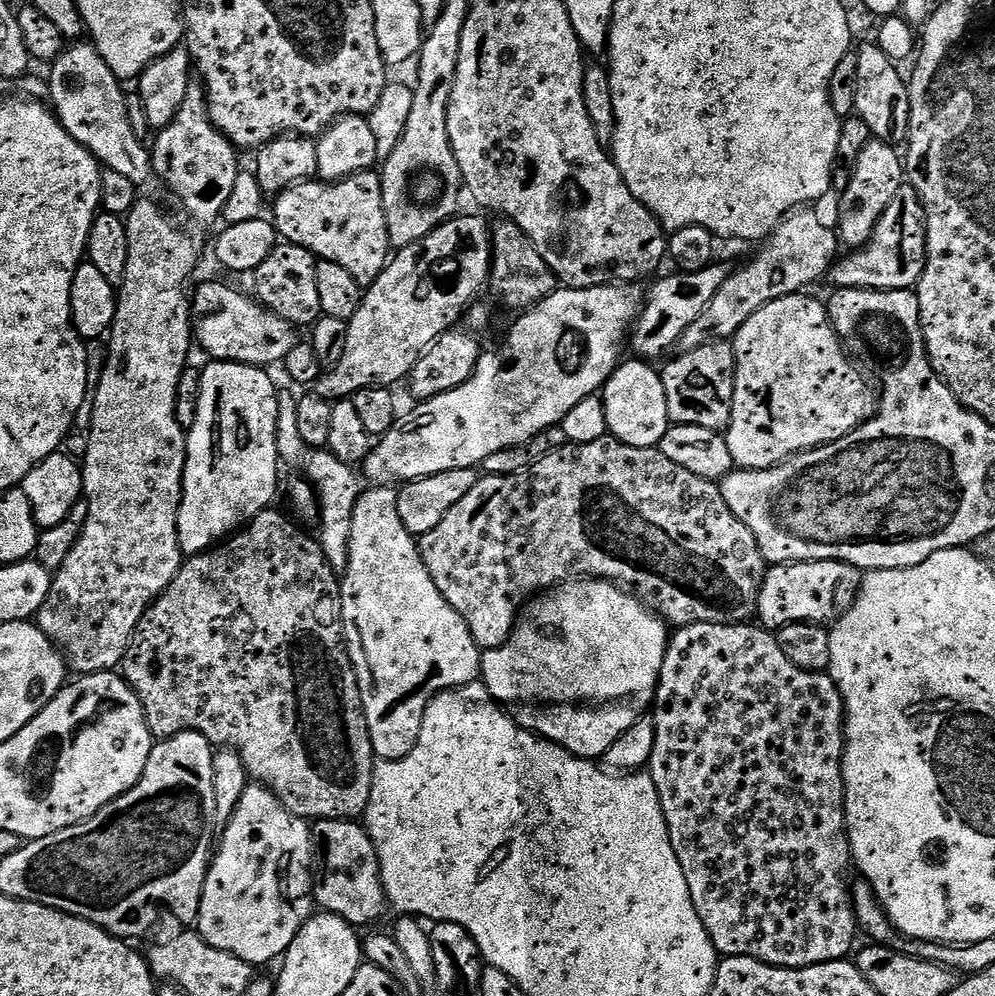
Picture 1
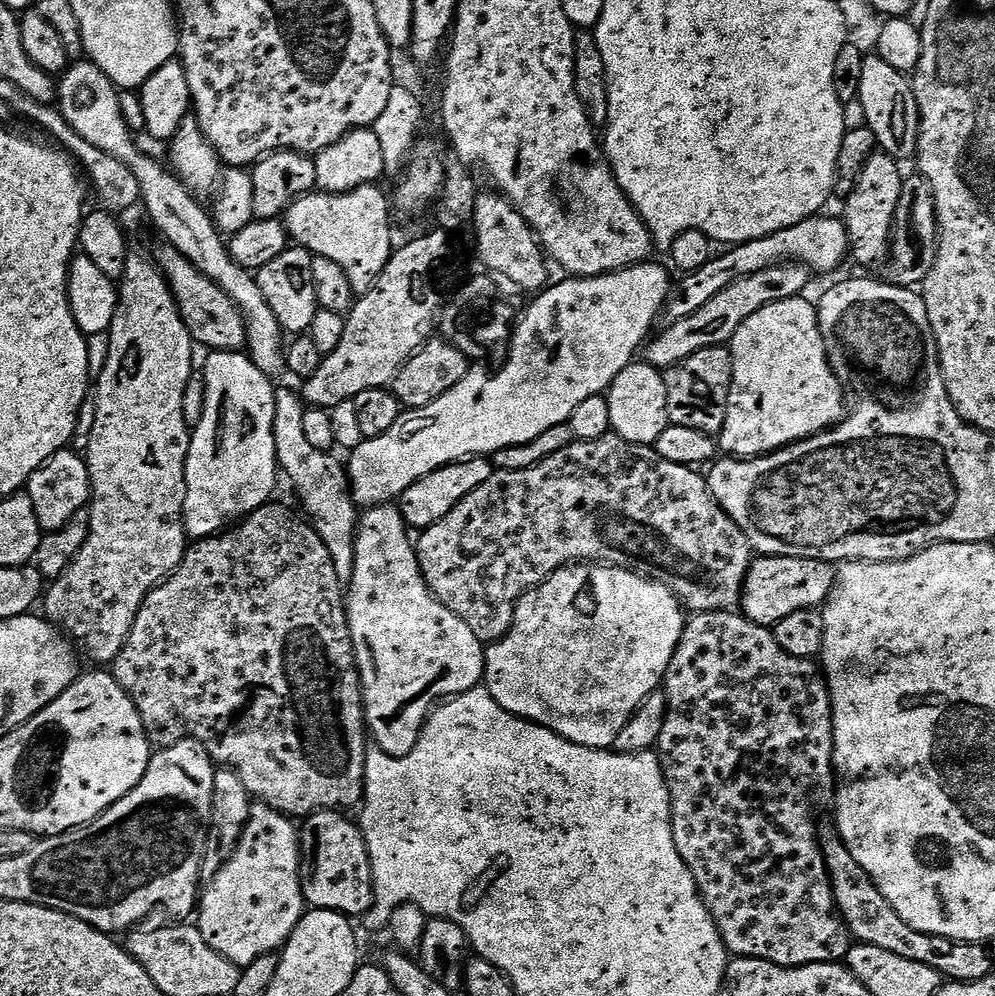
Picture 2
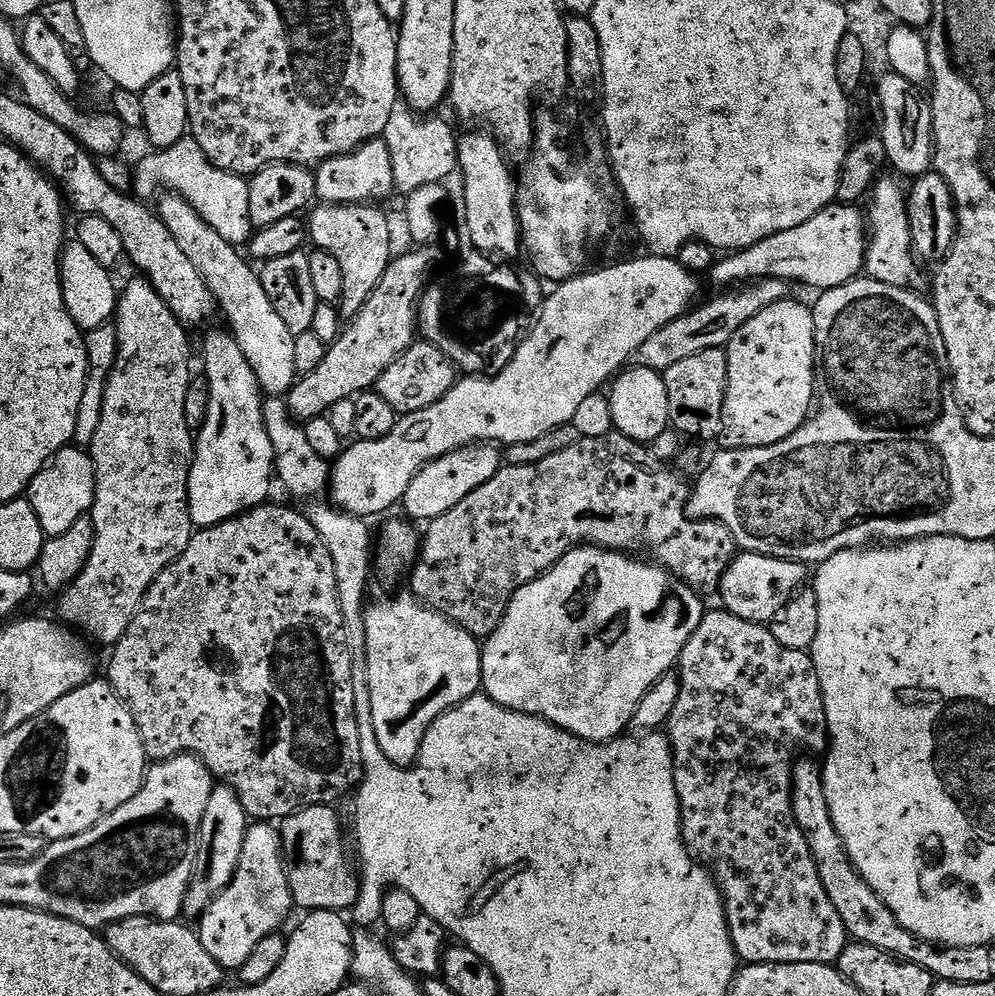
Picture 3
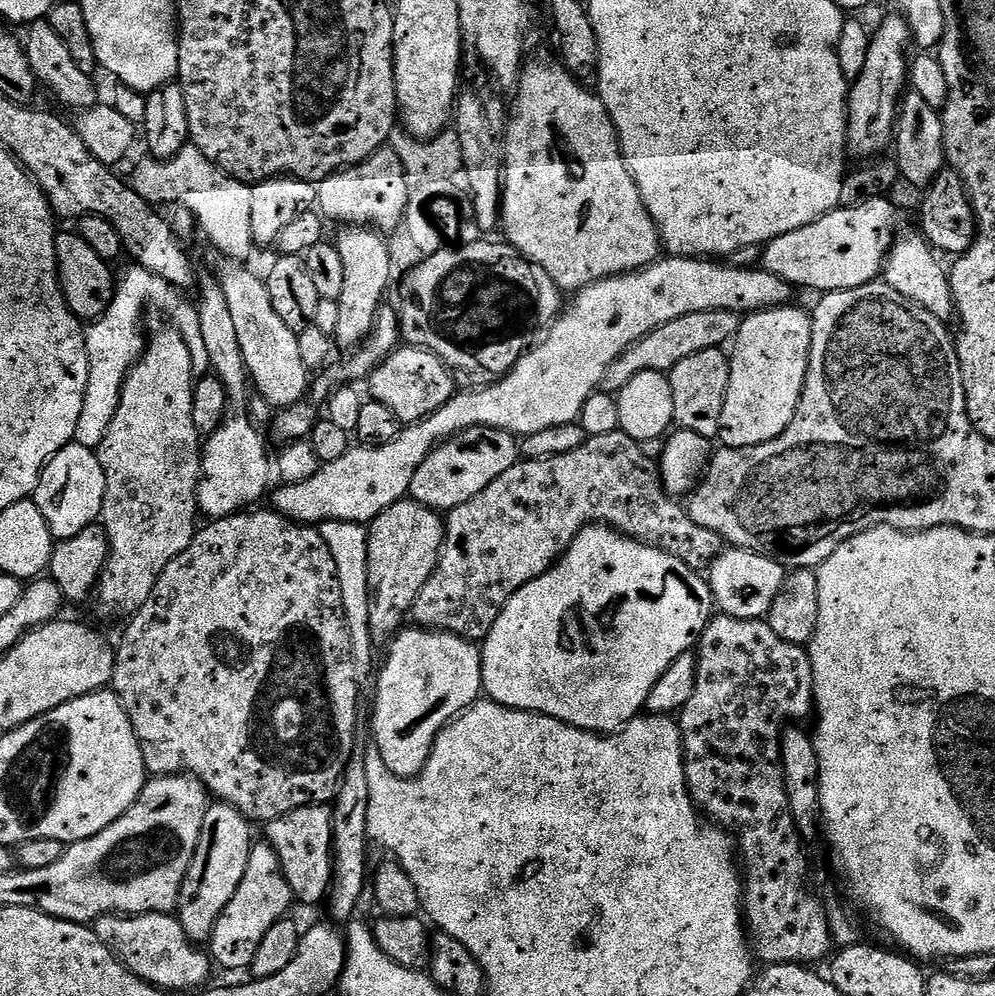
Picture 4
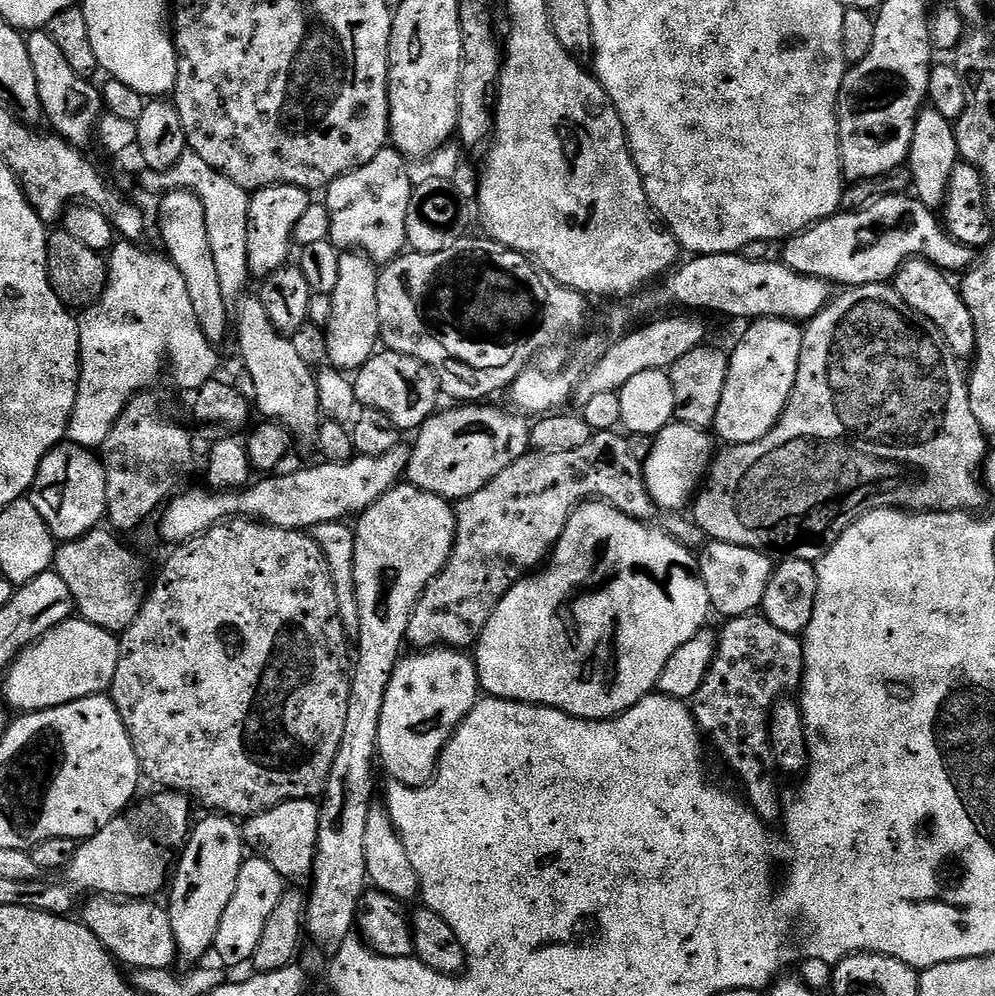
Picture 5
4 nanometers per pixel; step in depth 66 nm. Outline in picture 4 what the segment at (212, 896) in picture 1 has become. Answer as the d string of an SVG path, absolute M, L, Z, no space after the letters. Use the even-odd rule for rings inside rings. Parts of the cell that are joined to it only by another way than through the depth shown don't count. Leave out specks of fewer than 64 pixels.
M266 842L253 843L250 862L246 862L246 874L242 874L242 882L238 890L234 890L234 898L230 898L212 931L211 959L219 967L221 964L224 968L247 969L254 958L254 950L258 950L262 938L266 938L266 930L289 915L291 904L294 904L294 897L282 874L278 854Z

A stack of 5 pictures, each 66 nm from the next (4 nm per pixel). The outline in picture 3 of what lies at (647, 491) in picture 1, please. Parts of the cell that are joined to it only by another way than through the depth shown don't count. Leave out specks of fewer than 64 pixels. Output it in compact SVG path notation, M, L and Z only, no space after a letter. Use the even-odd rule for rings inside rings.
M615 430L602 438L581 438L578 442L574 442L574 446L566 446L566 450L558 450L558 454L550 454L550 458L542 458L542 462L537 464L530 466L508 464L501 467L500 472L494 474L494 478L490 478L490 482L486 482L486 486L478 486L478 490L466 494L466 498L462 498L462 502L458 502L458 506L454 506L454 510L446 510L446 514L442 514L427 525L428 533L425 531L422 536L420 558L410 572L410 577L412 576L411 595L419 598L450 622L462 626L471 636L487 638L490 634L494 634L494 630L498 630L508 609L508 604L514 598L514 594L518 594L518 590L522 590L522 586L534 582L543 572L551 570L573 548L584 545L611 548L625 554L635 554L637 557L647 558L653 565L668 569L673 576L695 588L697 592L701 594L715 593L719 589L720 579L724 577L726 570L732 565L732 560L738 554L738 545L730 534L730 530L726 530L726 526L722 526L722 522L695 520L693 516L689 516L689 495L689 485L684 485L683 478L672 469L672 466L658 459L653 454L651 447L626 438Z

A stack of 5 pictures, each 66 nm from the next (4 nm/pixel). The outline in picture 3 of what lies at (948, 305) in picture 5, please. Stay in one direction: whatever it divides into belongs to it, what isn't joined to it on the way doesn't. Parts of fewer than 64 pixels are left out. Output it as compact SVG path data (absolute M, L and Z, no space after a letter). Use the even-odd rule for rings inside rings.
M888 179L877 180L866 200L866 228L870 235L868 251L864 254L864 272L867 279L877 280L886 286L916 286L912 284L920 280L921 265L916 253L912 251L906 192L903 187L900 189L894 181Z

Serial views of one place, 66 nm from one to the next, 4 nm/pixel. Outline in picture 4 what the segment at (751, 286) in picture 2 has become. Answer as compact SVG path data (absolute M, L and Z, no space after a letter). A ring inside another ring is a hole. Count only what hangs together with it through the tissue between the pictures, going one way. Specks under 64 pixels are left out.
M702 310L698 314L674 318L674 322L666 322L666 326L658 326L652 332L647 332L638 342L634 342L612 363L610 370L606 370L603 391L619 393L620 388L626 386L630 378L634 378L634 374L667 374L674 366L678 366L678 362L682 362L682 358L690 358L690 354L698 354L698 350L724 348L740 329L740 322L741 317L730 310Z

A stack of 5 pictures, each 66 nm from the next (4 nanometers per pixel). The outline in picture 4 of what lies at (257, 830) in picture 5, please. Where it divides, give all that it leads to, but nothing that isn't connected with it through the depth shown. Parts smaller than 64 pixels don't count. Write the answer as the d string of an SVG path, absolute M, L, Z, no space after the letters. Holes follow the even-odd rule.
M308 804L266 825L266 843L278 854L282 874L293 897L304 904L325 899L332 887L332 810L323 804Z

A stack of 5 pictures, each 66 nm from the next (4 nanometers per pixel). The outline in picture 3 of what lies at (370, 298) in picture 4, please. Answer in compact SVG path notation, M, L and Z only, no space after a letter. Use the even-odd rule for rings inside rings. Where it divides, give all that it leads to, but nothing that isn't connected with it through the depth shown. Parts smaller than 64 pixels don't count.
M321 203L316 207L311 209L312 217L306 220L308 235L319 251L332 255L338 266L342 266L342 298L338 307L341 317L351 318L366 306L370 294L374 294L378 282L382 282L382 274L386 274L394 259L392 228L380 206Z

